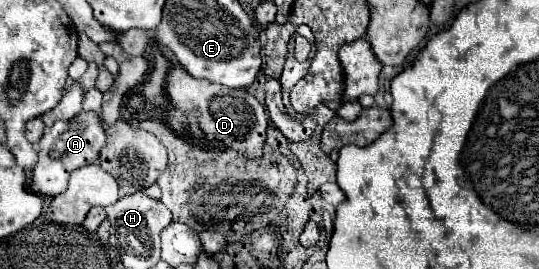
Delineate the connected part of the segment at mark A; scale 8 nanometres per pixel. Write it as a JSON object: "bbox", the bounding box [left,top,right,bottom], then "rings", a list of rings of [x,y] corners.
{"bbox":[30,110,106,196],"rings":[[[82,110],[68,122],[54,122],[44,130],[38,146],[38,164],[30,182],[32,190],[40,190],[46,196],[58,196],[68,188],[68,178],[74,170],[98,160],[98,154],[106,142],[106,132],[98,112]]]}

